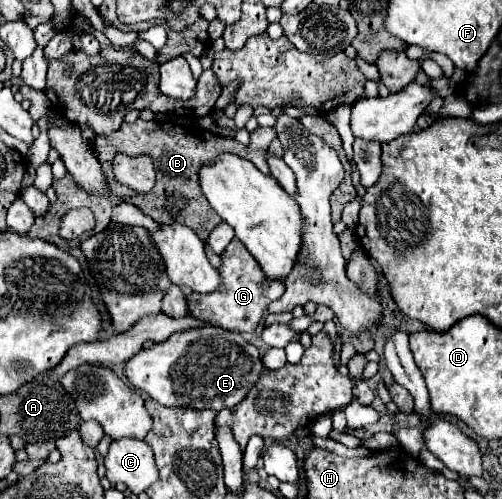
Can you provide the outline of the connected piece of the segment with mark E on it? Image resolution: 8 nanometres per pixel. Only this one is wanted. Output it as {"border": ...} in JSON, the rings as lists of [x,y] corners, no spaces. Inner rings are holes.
{"border":[[[210,325],[172,333],[168,341],[142,349],[126,363],[126,377],[154,401],[166,407],[176,405],[214,411],[238,405],[262,373],[264,363],[252,343],[240,333]]]}

